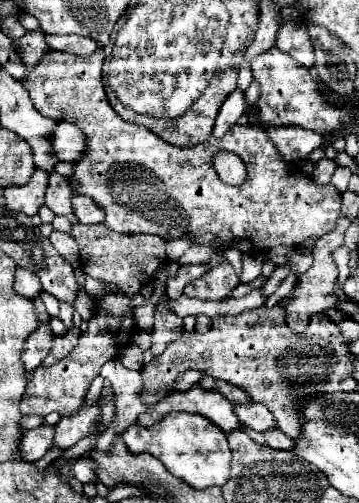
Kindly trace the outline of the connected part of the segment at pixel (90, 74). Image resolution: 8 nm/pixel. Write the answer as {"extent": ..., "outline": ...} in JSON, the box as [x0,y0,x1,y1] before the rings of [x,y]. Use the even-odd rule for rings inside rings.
{"extent":[23,49,341,253],"outline":[[[103,49],[95,51],[87,59],[49,51],[43,61],[29,71],[29,79],[23,83],[37,109],[43,115],[57,121],[73,121],[87,135],[87,151],[81,161],[75,163],[71,175],[71,187],[75,193],[89,195],[105,209],[105,225],[119,233],[151,233],[163,239],[189,237],[197,239],[197,245],[221,245],[241,253],[263,253],[279,245],[301,247],[307,239],[317,241],[321,235],[333,231],[341,213],[341,193],[333,185],[319,185],[307,177],[299,167],[281,159],[275,143],[255,125],[235,125],[227,139],[207,139],[195,147],[177,147],[159,139],[153,131],[137,123],[125,123],[109,105],[103,91],[101,65],[105,61]],[[227,149],[237,153],[247,165],[247,179],[239,187],[225,185],[213,169],[213,151]]]}

